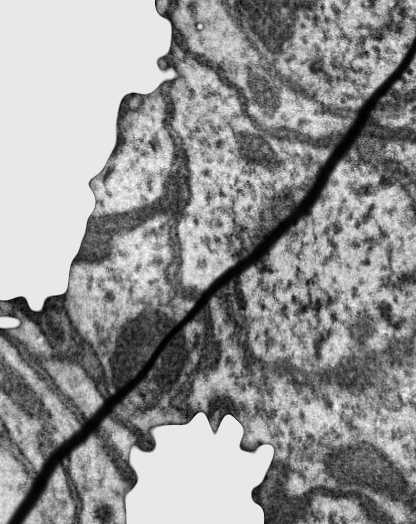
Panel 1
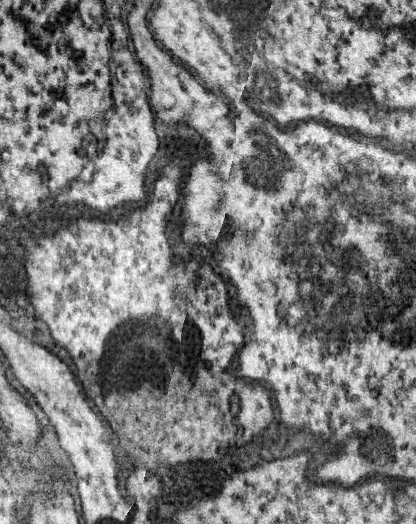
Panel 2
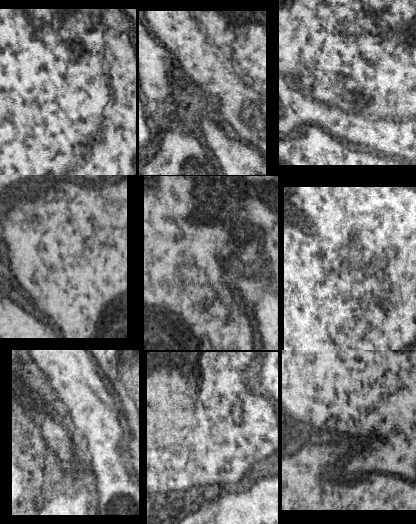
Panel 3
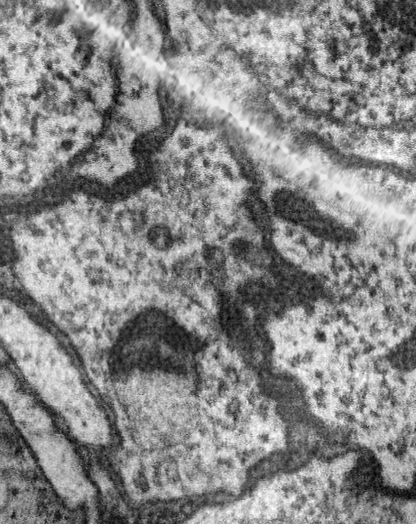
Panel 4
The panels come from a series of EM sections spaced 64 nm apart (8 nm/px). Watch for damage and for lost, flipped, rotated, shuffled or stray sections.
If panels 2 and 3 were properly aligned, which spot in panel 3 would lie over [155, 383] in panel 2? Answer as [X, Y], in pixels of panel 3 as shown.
[167, 370]

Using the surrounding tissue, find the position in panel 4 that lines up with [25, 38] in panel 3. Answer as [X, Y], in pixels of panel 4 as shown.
[36, 33]

